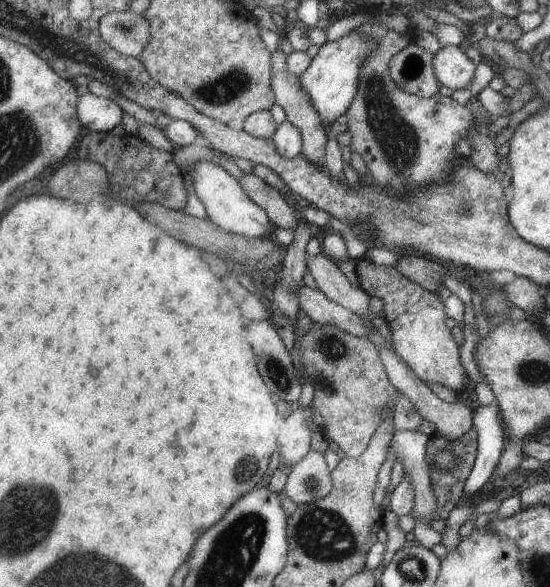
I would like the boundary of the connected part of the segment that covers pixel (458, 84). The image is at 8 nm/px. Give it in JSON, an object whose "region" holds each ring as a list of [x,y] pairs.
{"region":[[[460,46],[441,47],[432,58],[437,80],[455,91],[470,85],[476,64]]]}

